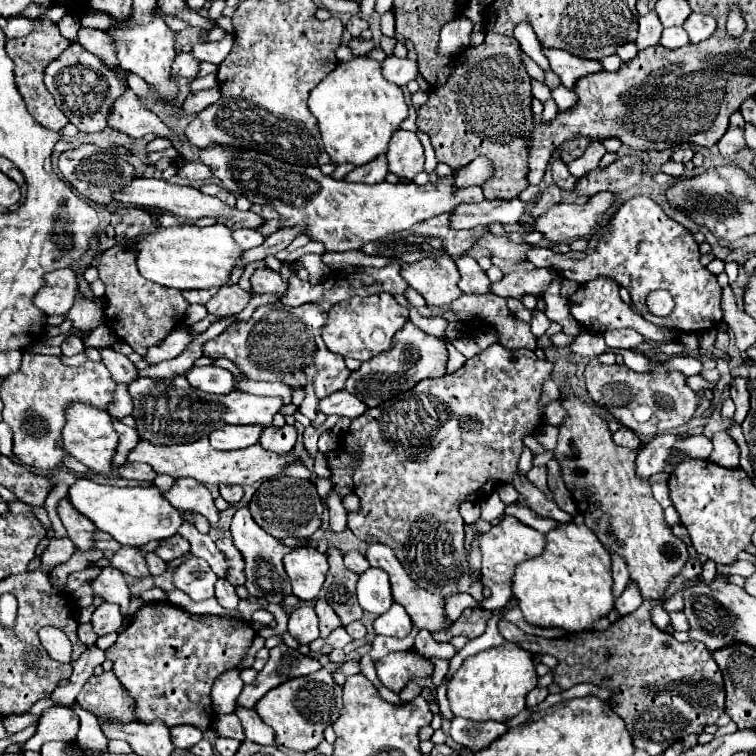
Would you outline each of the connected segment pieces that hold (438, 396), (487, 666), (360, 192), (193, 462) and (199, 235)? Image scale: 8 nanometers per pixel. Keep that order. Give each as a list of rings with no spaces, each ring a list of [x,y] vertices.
[[[490,344],[474,358],[466,360],[460,370],[436,380],[422,380],[410,392],[402,392],[402,396],[376,408],[368,408],[362,416],[354,418],[342,438],[342,446],[346,450],[360,448],[358,454],[352,452],[352,460],[354,492],[360,496],[362,506],[356,514],[350,514],[348,528],[360,540],[382,540],[388,544],[414,582],[434,594],[482,594],[480,586],[472,582],[468,574],[464,520],[458,514],[460,502],[488,498],[498,484],[508,482],[526,496],[528,508],[540,516],[572,522],[568,512],[560,510],[554,502],[548,502],[524,474],[518,474],[518,460],[524,450],[522,440],[534,434],[544,420],[540,412],[542,384],[550,378],[552,368],[552,362],[540,360],[528,348],[506,350],[500,344]]]
[[[506,642],[498,648],[484,650],[462,662],[448,684],[448,702],[454,716],[484,722],[506,722],[526,708],[526,694],[536,686],[536,672],[532,654],[520,646]]]
[[[210,146],[200,150],[202,162],[214,170],[214,174],[220,178],[222,186],[234,192],[236,196],[246,196],[252,202],[258,204],[270,204],[280,212],[280,220],[286,220],[282,226],[296,226],[296,224],[306,224],[306,234],[312,240],[324,242],[328,252],[346,252],[346,250],[360,250],[362,244],[380,240],[388,234],[402,232],[412,228],[418,222],[424,222],[432,216],[452,212],[458,204],[462,202],[482,202],[484,194],[480,186],[470,186],[470,188],[458,188],[454,184],[454,174],[438,178],[436,184],[428,182],[424,186],[418,186],[414,182],[380,182],[374,186],[368,184],[346,184],[344,180],[332,180],[330,176],[324,176],[318,168],[306,168],[306,166],[292,166],[282,160],[276,160],[274,156],[254,152],[254,150],[238,150],[238,148],[228,148],[228,146]]]
[[[208,438],[190,442],[190,444],[176,444],[176,446],[156,446],[148,440],[140,440],[136,448],[128,454],[128,462],[146,462],[154,468],[156,474],[168,474],[172,478],[194,478],[202,484],[254,484],[258,480],[274,478],[282,472],[282,468],[290,462],[296,462],[298,458],[290,454],[272,454],[262,450],[258,444],[244,448],[244,450],[232,450],[232,452],[220,452],[210,448]]]
[[[212,224],[206,228],[198,226],[174,226],[160,228],[154,234],[138,236],[136,242],[136,264],[146,280],[158,282],[176,290],[200,290],[220,288],[230,284],[230,274],[238,260],[242,260],[242,248],[234,244],[232,230],[224,224]]]

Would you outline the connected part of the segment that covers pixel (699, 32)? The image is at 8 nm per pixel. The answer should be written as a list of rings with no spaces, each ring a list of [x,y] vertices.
[[[690,14],[684,24],[684,30],[688,32],[690,42],[702,42],[716,30],[716,20],[706,14]]]

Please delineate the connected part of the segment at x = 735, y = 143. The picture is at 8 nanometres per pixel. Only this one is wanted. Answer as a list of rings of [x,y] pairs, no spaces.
[[[730,126],[726,130],[726,134],[718,142],[718,150],[720,150],[722,156],[736,154],[736,152],[740,152],[744,148],[748,148],[746,146],[746,140],[744,140],[744,130],[742,128],[736,128],[736,126]]]

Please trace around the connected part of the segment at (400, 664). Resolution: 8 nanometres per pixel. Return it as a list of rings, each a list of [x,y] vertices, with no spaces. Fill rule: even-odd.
[[[394,652],[376,662],[380,682],[394,692],[400,692],[402,686],[414,676],[430,676],[432,670],[434,666],[428,660],[420,660],[414,652]]]

